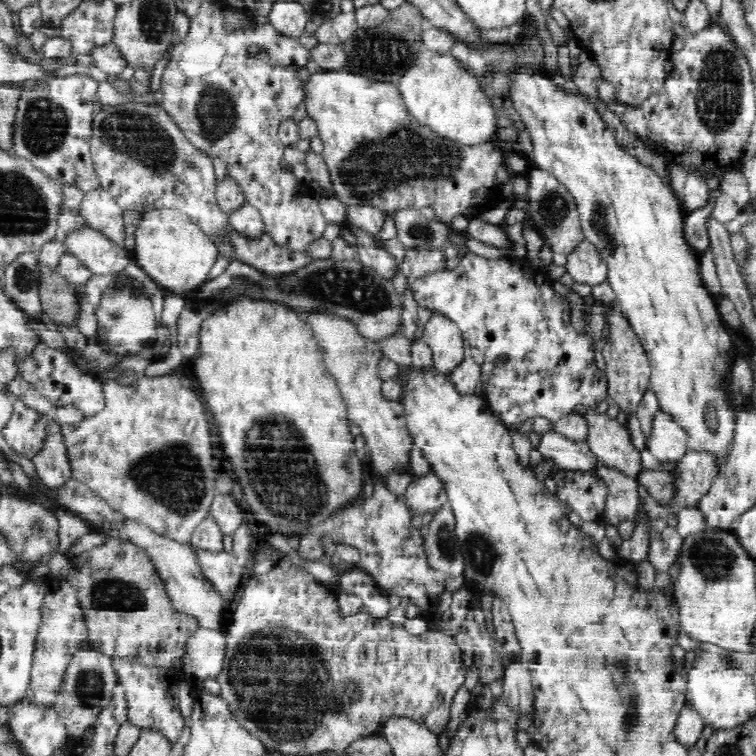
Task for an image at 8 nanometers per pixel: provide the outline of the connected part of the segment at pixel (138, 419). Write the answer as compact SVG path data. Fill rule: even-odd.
M172 373L149 378L145 375L138 378L134 384L130 386L122 386L116 384L115 380L108 381L103 386L103 394L105 395L105 406L101 412L95 416L86 417L78 426L63 424L62 434L66 438L66 447L68 447L68 455L70 456L70 465L72 465L73 476L85 482L94 492L97 492L112 508L120 511L122 515L130 518L144 526L149 527L158 535L166 535L169 539L179 543L190 543L191 536L195 532L197 525L209 516L209 506L212 498L216 495L214 492L214 480L216 480L216 472L220 472L222 468L216 468L216 452L212 450L212 440L210 440L210 418L206 412L206 406L202 402L202 398L184 386L184 380L179 374ZM136 442L156 442L150 450L146 450L142 454L142 458L134 458L134 444Z

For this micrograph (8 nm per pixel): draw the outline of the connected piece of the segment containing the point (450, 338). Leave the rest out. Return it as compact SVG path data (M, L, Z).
M439 309L432 310L432 316L424 323L422 336L433 352L433 364L439 372L448 373L463 359L464 337L461 328Z

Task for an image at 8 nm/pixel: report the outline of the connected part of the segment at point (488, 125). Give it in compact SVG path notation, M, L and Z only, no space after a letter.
M420 48L412 66L400 78L397 91L408 112L433 133L469 147L495 142L496 119L478 79L456 57Z

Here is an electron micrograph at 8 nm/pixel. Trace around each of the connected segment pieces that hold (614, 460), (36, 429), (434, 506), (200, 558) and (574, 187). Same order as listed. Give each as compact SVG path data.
M588 412L585 444L596 460L635 478L640 470L641 456L631 442L628 429L606 413Z
M20 402L14 404L11 420L2 434L14 452L32 459L41 450L44 441L45 418Z
M432 472L414 478L407 486L403 499L412 517L424 517L426 512L436 514L439 508L448 503L448 497L444 492L442 482Z
M191 544L192 552L196 555L196 561L202 569L202 574L219 590L224 598L231 598L240 586L244 568L238 564L238 560L232 552L202 550Z
M520 71L519 75L515 76L511 86L513 86L512 90L508 91L509 94L512 95L513 105L518 109L522 120L527 124L531 141L533 142L534 157L531 161L531 166L554 175L554 177L557 178L557 182L574 195L585 238L596 245L600 256L607 263L606 281L615 294L614 308L616 308L616 310L620 312L620 315L628 321L628 324L632 327L634 333L636 333L636 336L648 357L649 367L651 368L649 386L653 395L656 396L657 402L659 403L659 409L662 410L664 414L668 414L670 419L675 424L678 424L678 426L682 428L682 431L684 431L684 435L686 435L687 452L692 452L693 454L700 456L709 456L709 459L713 460L712 468L716 471L715 476L721 477L722 474L726 474L727 466L730 464L730 460L732 460L732 446L734 444L737 426L739 406L734 402L734 395L732 395L731 374L731 372L734 371L734 366L736 366L737 349L734 348L734 342L732 341L730 332L728 332L728 326L726 328L726 324L718 310L718 301L711 292L706 289L706 286L700 278L700 262L698 254L692 250L691 246L686 242L686 239L684 239L682 224L685 215L680 211L678 201L674 199L671 189L664 183L663 178L657 175L656 171L642 165L638 159L626 153L626 151L616 143L612 131L606 127L602 116L600 116L594 106L585 99L563 92L543 73L528 74L528 71Z

